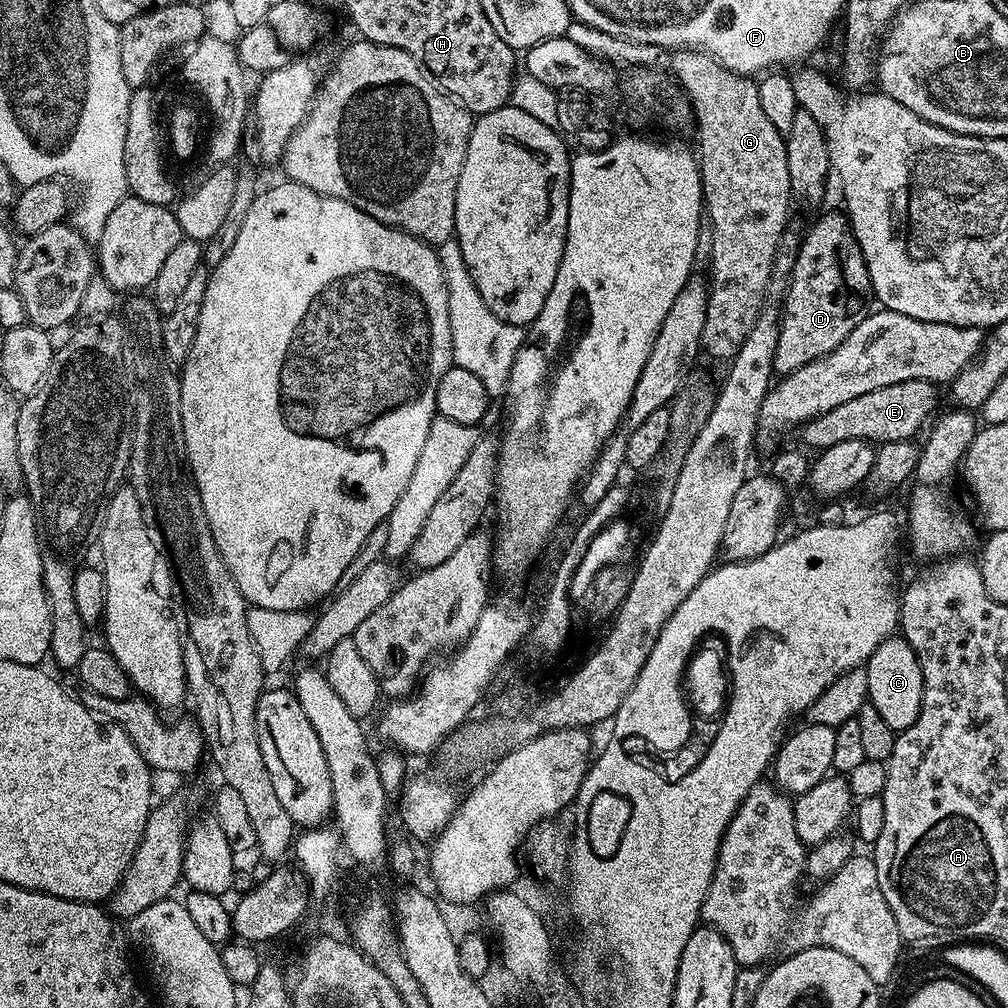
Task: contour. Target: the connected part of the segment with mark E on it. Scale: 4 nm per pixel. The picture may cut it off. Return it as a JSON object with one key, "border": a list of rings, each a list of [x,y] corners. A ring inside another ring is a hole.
{"border":[[[924,379],[884,386],[805,421],[798,433],[803,442],[815,450],[823,450],[850,439],[867,440],[872,444],[913,439],[928,416],[930,418],[935,413],[937,392],[937,387]]]}

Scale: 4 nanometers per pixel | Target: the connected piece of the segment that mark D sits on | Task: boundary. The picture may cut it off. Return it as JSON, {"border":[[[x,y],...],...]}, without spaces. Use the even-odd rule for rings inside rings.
{"border":[[[843,211],[822,213],[808,233],[803,233],[792,275],[788,277],[788,288],[784,292],[780,308],[780,333],[772,359],[773,369],[780,374],[796,372],[812,360],[821,360],[823,356],[830,354],[848,337],[850,330],[858,326],[858,322],[868,317],[868,300],[870,304],[872,299],[868,267],[858,242],[852,237],[847,215]]]}

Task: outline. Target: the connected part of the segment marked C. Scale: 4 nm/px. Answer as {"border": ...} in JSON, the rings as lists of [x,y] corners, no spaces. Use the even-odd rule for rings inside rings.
{"border":[[[893,634],[883,640],[868,659],[868,700],[878,714],[882,714],[882,722],[899,734],[913,724],[920,713],[922,702],[922,666],[918,666],[918,658],[908,641]]]}

